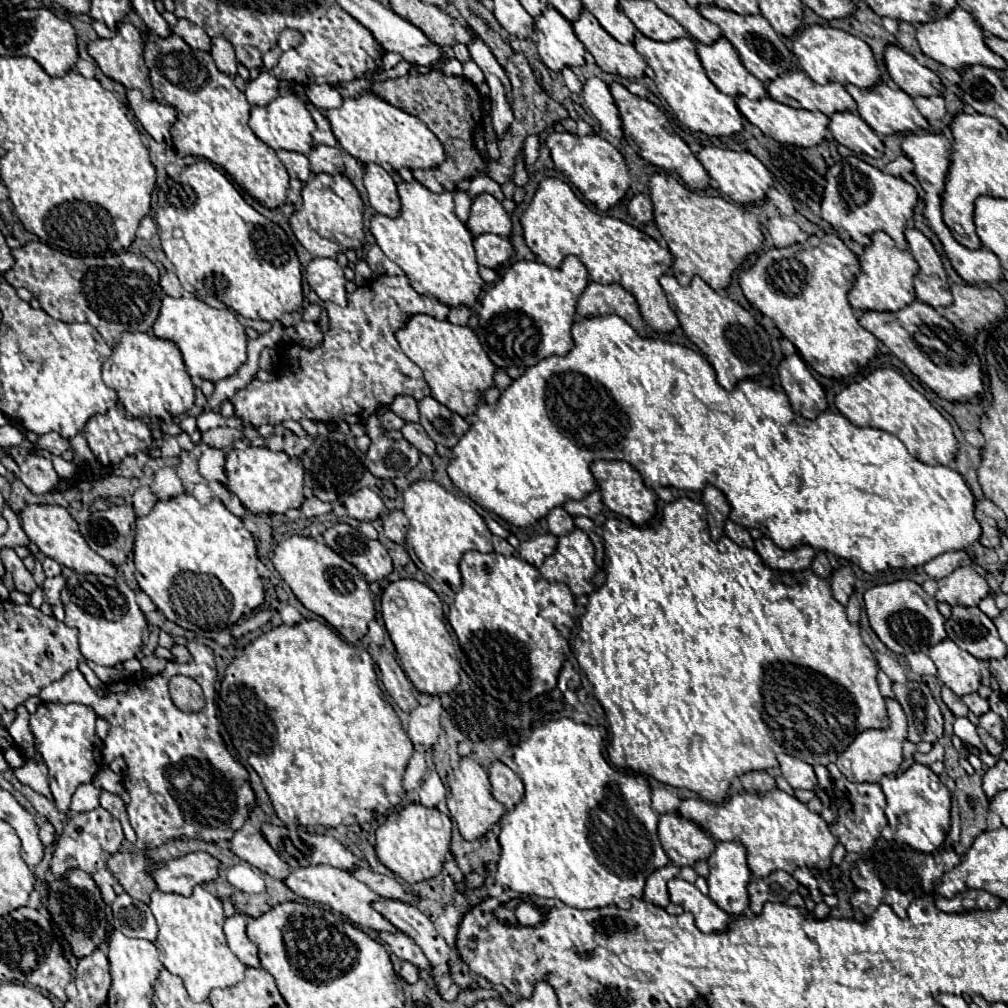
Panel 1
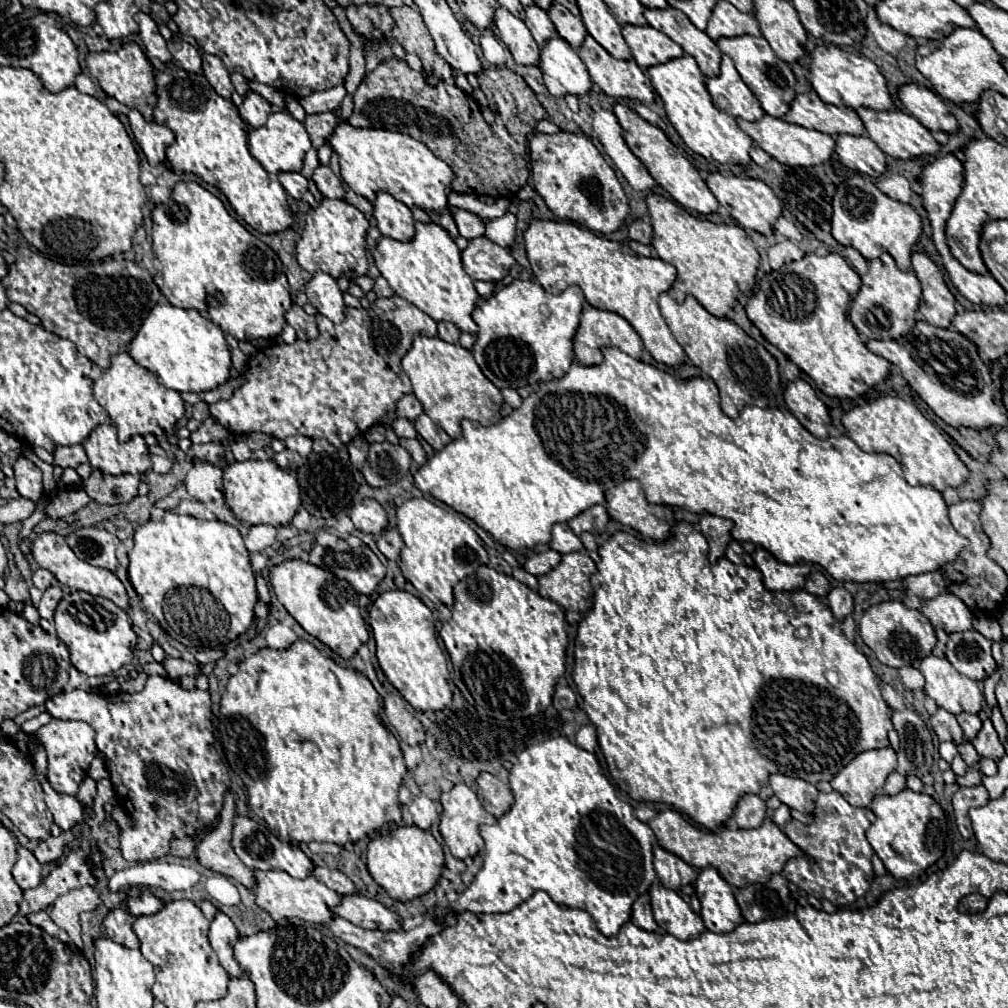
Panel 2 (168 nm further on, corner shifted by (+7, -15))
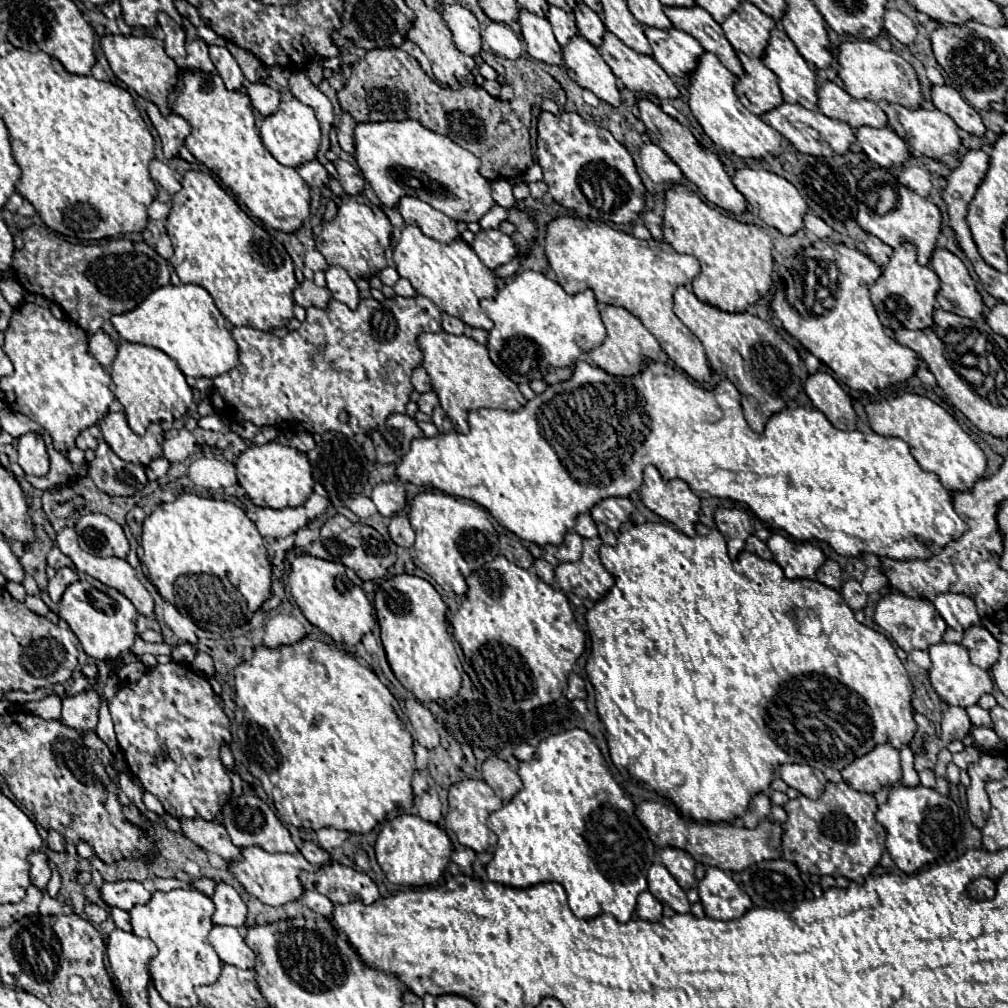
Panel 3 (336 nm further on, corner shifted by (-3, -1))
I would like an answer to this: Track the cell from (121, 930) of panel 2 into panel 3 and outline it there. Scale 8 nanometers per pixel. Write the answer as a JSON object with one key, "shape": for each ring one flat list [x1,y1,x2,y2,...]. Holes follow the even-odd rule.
{"shape":[[112,909,110,913,112,913,112,919,114,919,114,923,116,923,118,929,122,929,122,931,130,931,130,929,132,929,132,925,130,925,130,915,128,915,126,911,122,911,122,909]]}

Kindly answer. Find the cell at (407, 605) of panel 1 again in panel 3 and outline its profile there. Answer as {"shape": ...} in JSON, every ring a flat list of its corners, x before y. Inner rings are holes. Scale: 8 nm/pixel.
{"shape":[[394,575,388,577,378,589,376,589,376,597,374,597,374,607,376,607,376,617,380,623,380,639,390,663,390,669,394,671,396,679,414,693,414,697,420,703,430,703,430,701,438,701,438,699,450,699,456,697,460,683,462,683,461,671,462,667,452,637,448,635,448,625,446,625,446,603,442,601,442,597,438,595,438,591,432,587,432,583,428,583,422,577,414,577,414,575]]}

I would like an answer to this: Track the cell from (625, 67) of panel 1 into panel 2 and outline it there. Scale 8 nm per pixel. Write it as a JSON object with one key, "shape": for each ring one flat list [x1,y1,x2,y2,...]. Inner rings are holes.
{"shape":[[586,35,584,43,578,47,578,55,588,67,592,81,606,95,636,99,642,103,654,101,652,83,634,59,614,59,608,51,602,51,602,47,598,47,598,43,590,39,590,35]]}

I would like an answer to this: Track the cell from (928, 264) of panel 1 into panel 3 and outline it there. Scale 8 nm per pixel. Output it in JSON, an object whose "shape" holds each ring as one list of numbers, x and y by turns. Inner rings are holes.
{"shape":[[936,249,930,265,942,283,938,291,938,305,960,317,982,319,986,309,966,265,948,249]]}

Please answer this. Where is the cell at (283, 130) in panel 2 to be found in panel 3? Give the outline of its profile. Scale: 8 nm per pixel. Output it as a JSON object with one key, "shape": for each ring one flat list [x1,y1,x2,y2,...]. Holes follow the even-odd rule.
{"shape":[[296,97,288,101,280,101,280,107,276,113,268,115,262,121,260,133,264,135,264,145,266,149,282,163,288,167,298,167,302,163,308,163,316,159,316,153,320,149,320,123,314,115,314,109,298,101]]}

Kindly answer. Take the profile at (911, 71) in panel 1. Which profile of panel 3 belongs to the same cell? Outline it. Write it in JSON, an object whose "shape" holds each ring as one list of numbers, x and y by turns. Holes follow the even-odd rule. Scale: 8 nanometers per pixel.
{"shape":[[934,85,932,87,932,103,942,113,950,115,960,129,964,129,972,135,984,137,986,127,984,127,978,111,956,89,952,89,948,85]]}

